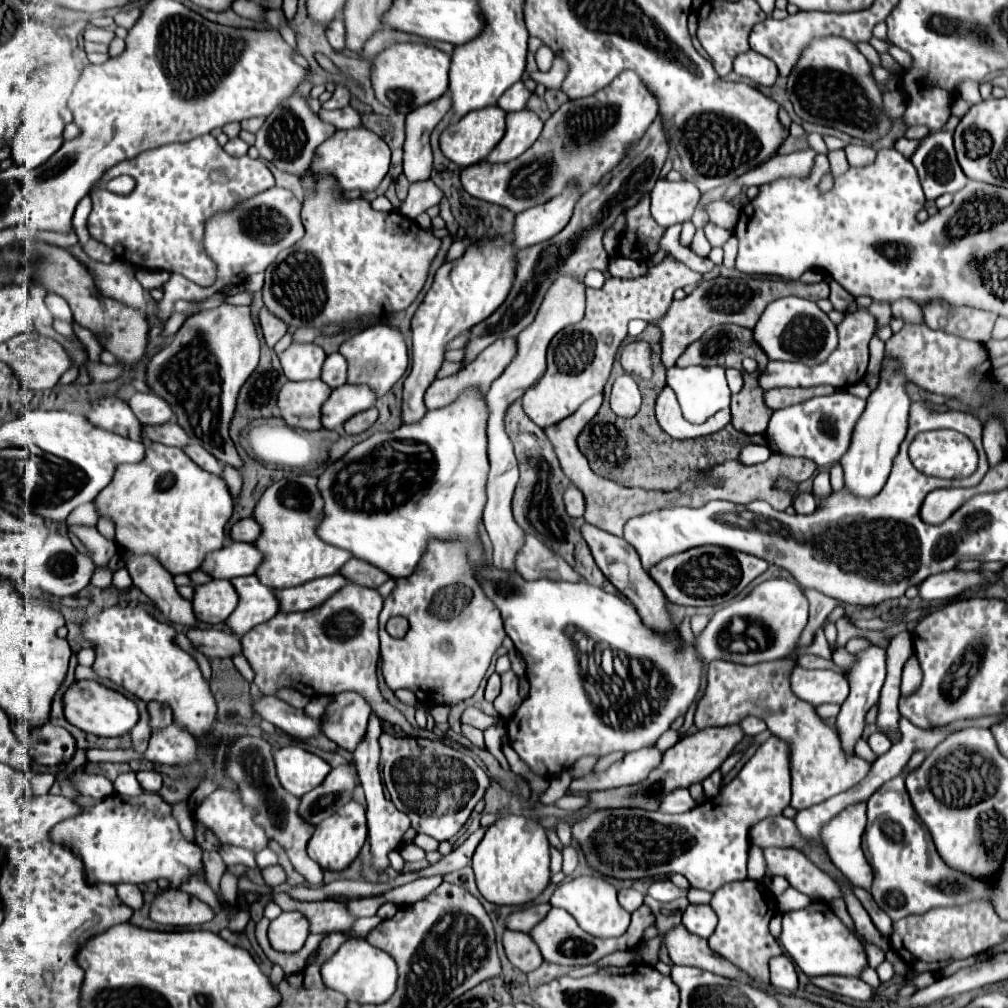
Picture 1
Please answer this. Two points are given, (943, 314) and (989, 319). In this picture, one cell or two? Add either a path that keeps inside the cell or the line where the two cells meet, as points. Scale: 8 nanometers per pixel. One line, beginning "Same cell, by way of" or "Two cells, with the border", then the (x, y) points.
Same cell, by way of (966, 315)

